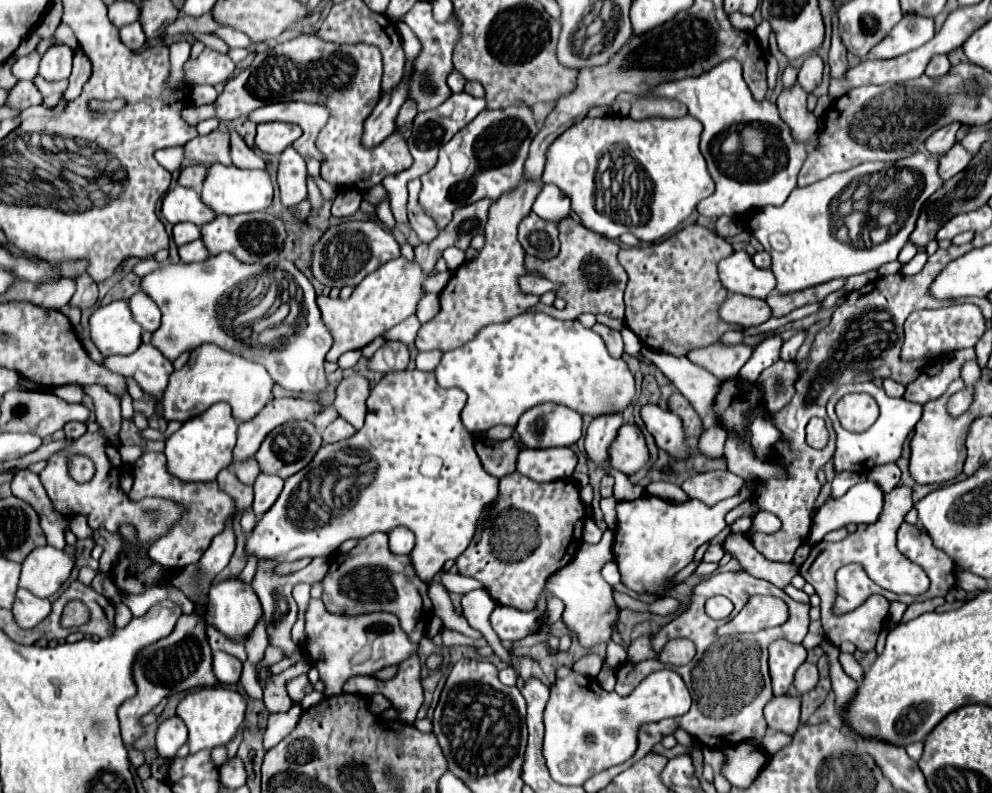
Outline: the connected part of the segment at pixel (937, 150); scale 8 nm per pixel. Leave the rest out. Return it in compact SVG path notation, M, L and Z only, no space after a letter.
M953 121L953 123L949 123L947 127L937 129L937 131L925 141L925 147L927 147L931 153L935 153L935 155L943 155L943 153L949 151L951 145L955 143L955 133L957 133L959 127L961 127L961 123L959 123L959 121Z

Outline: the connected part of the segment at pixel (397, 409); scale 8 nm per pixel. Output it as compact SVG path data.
M413 369L385 375L371 389L363 429L347 441L337 445L323 445L315 459L307 465L315 469L329 463L337 451L359 449L371 453L371 459L377 465L373 481L359 489L359 495L349 499L349 503L345 503L341 509L331 511L331 507L321 507L321 501L315 501L305 489L307 473L311 469L295 473L285 481L285 487L275 505L257 521L255 529L249 533L245 541L245 557L255 555L257 561L273 559L277 563L297 561L303 557L327 557L347 539L363 539L375 531L393 531L395 527L403 525L409 527L415 535L415 547L410 553L415 573L423 583L429 583L441 571L445 561L455 561L471 545L483 509L499 497L499 479L483 469L473 449L473 437L461 423L459 413L465 407L465 399L467 395L457 387L441 389L435 383L433 373Z

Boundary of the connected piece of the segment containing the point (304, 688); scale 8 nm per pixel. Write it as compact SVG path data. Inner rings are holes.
M302 674L301 677L295 677L291 681L287 681L287 693L291 697L293 703L299 703L303 699L305 693L309 693L313 687L309 683L307 674Z

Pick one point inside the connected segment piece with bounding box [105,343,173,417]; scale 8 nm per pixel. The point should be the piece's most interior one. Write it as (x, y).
(148, 366)

